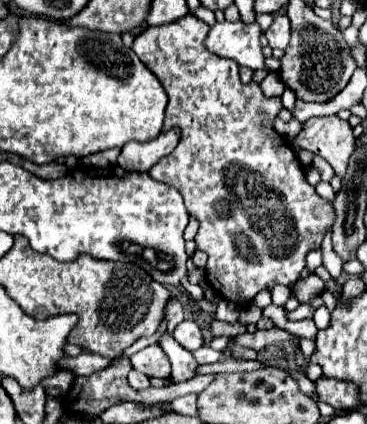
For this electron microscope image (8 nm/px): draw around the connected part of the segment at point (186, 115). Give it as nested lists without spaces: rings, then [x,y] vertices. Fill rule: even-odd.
[[[184,15],[166,25],[148,25],[132,43],[132,51],[160,79],[168,93],[164,131],[170,127],[182,129],[178,147],[160,159],[148,175],[176,187],[184,197],[188,213],[198,217],[200,229],[194,241],[198,251],[208,255],[206,279],[212,289],[226,301],[248,305],[258,291],[272,289],[274,285],[292,285],[300,279],[306,267],[306,255],[320,247],[326,229],[334,221],[334,211],[332,205],[318,197],[314,187],[308,185],[304,167],[292,147],[272,127],[272,119],[278,115],[282,101],[266,99],[260,93],[260,85],[242,85],[236,61],[220,59],[204,49],[206,33],[208,25],[204,21]]]

